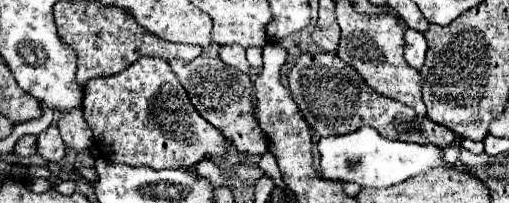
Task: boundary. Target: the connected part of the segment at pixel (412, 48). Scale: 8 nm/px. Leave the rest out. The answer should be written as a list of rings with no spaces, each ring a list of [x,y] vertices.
[[[413,28],[405,30],[405,60],[413,68],[421,68],[425,62],[425,52],[427,52],[427,40],[423,34],[419,34]]]

